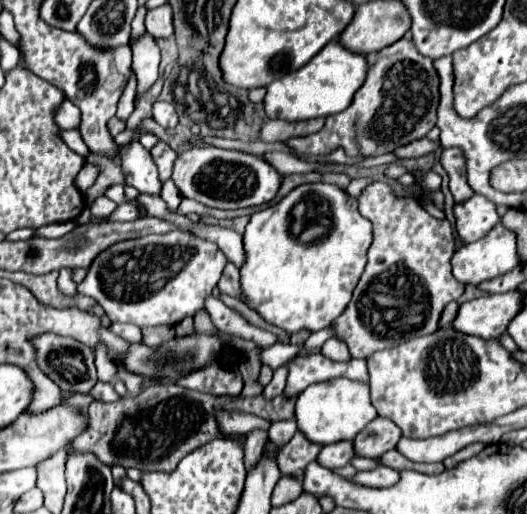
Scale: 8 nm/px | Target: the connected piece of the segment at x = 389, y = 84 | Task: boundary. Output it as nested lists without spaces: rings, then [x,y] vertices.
[[[406,38],[372,52],[368,58],[368,76],[346,112],[328,116],[320,132],[286,140],[296,156],[326,156],[336,148],[344,148],[346,156],[382,156],[394,152],[400,144],[410,144],[426,136],[436,122],[438,74],[432,60],[416,52],[414,44]]]

